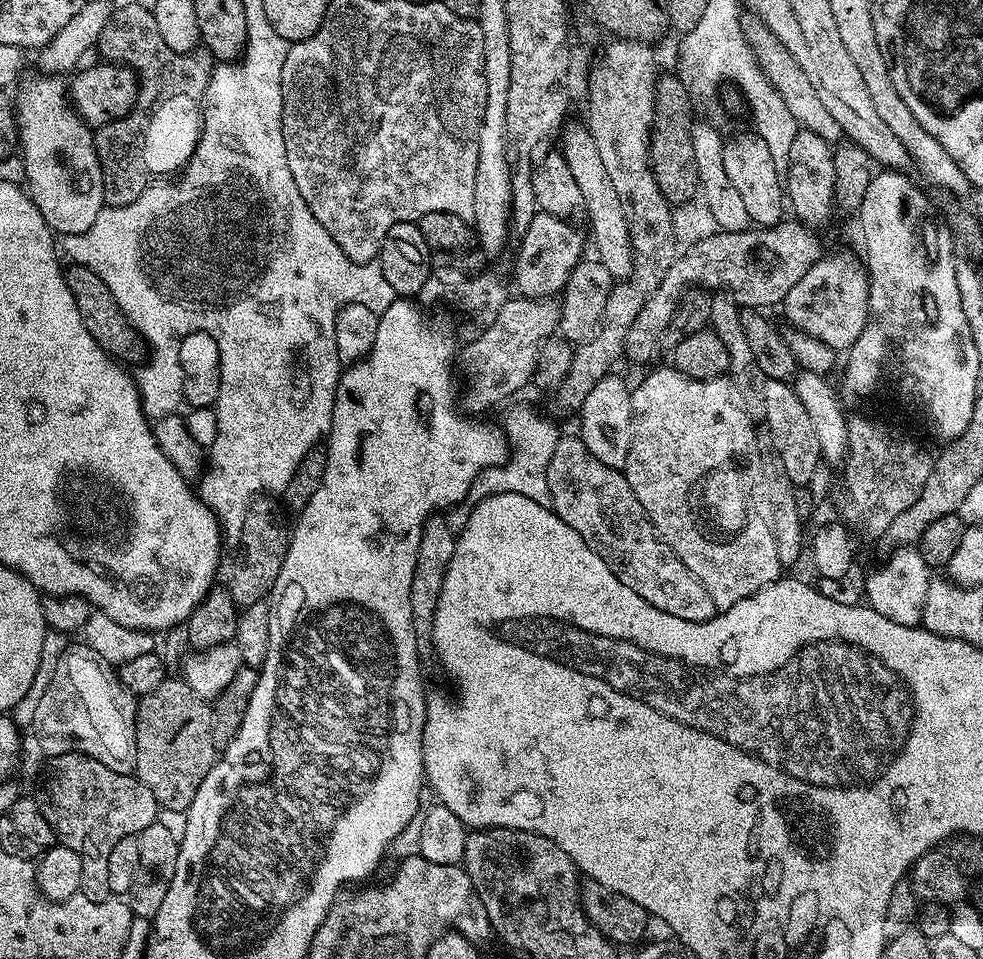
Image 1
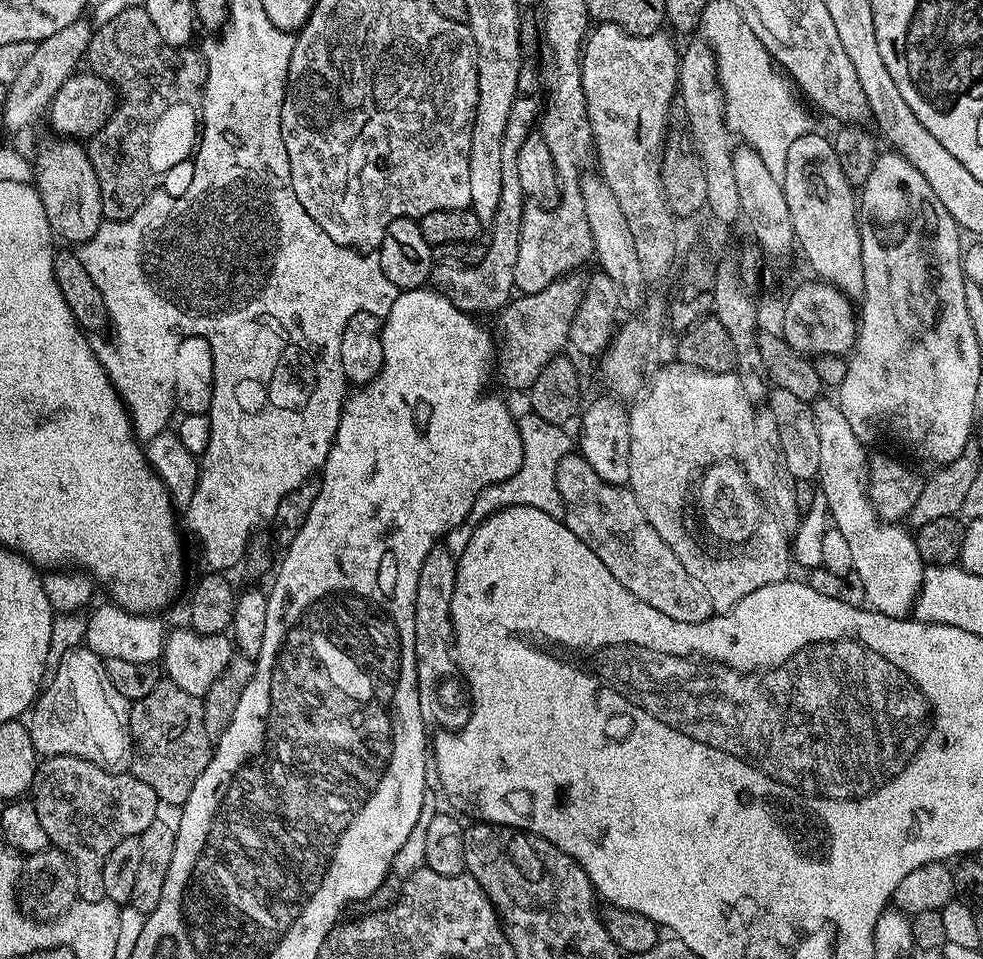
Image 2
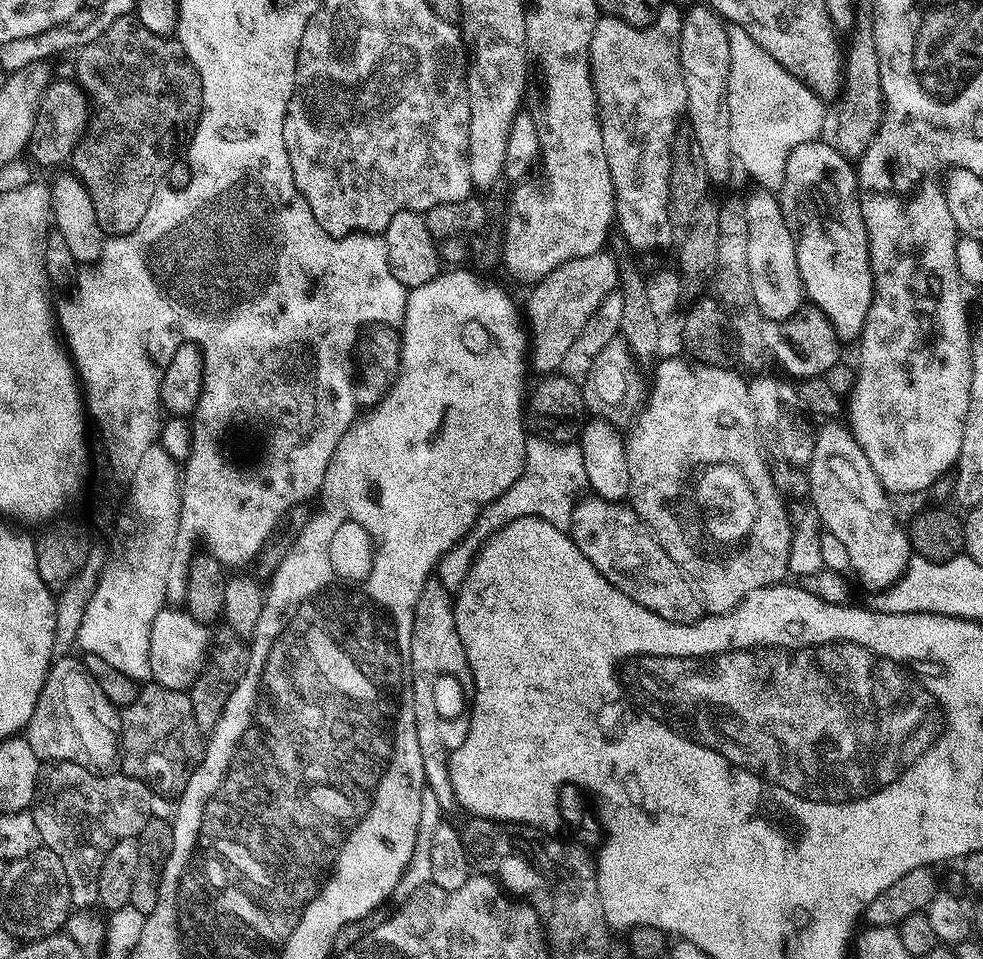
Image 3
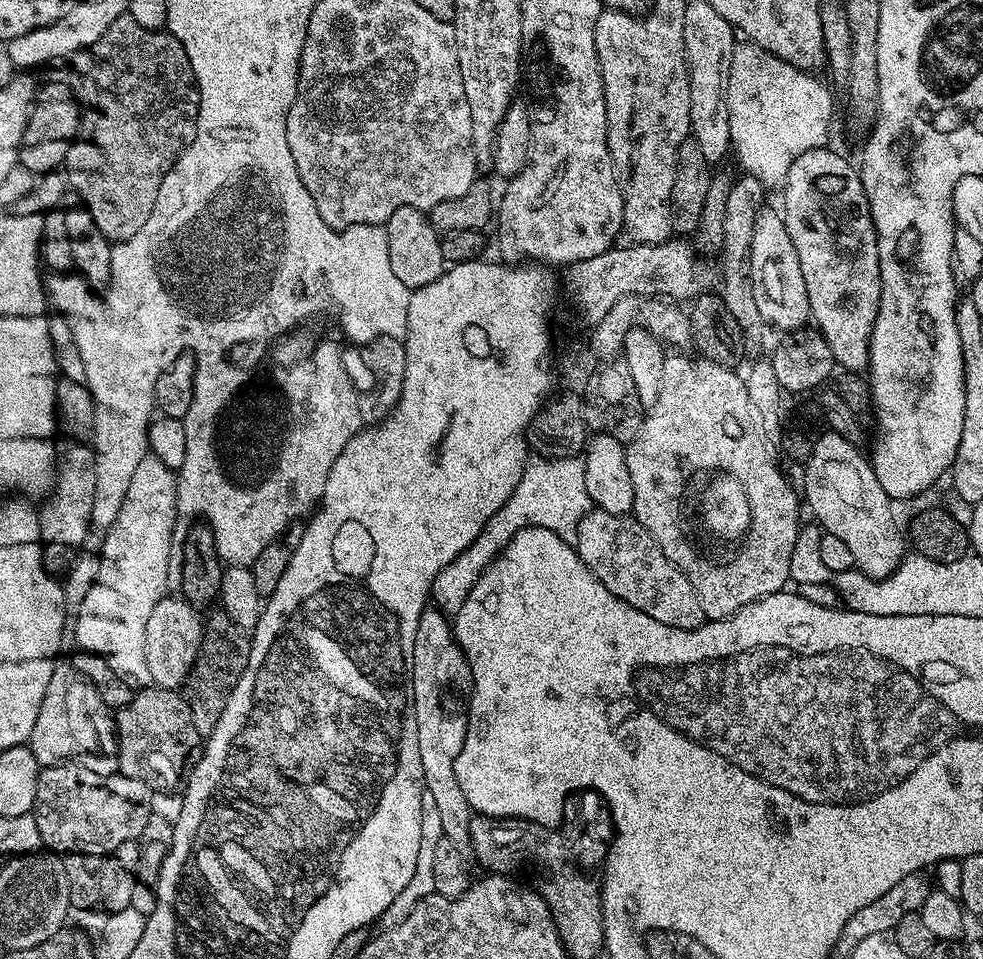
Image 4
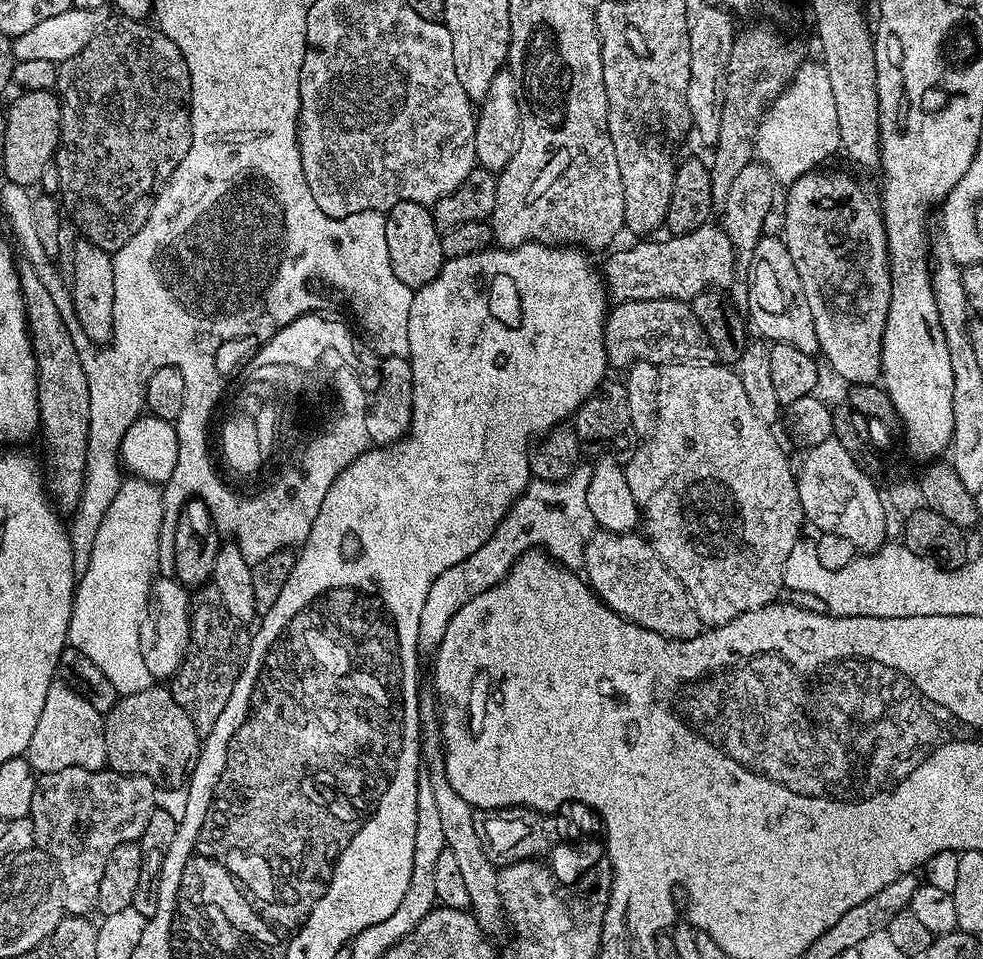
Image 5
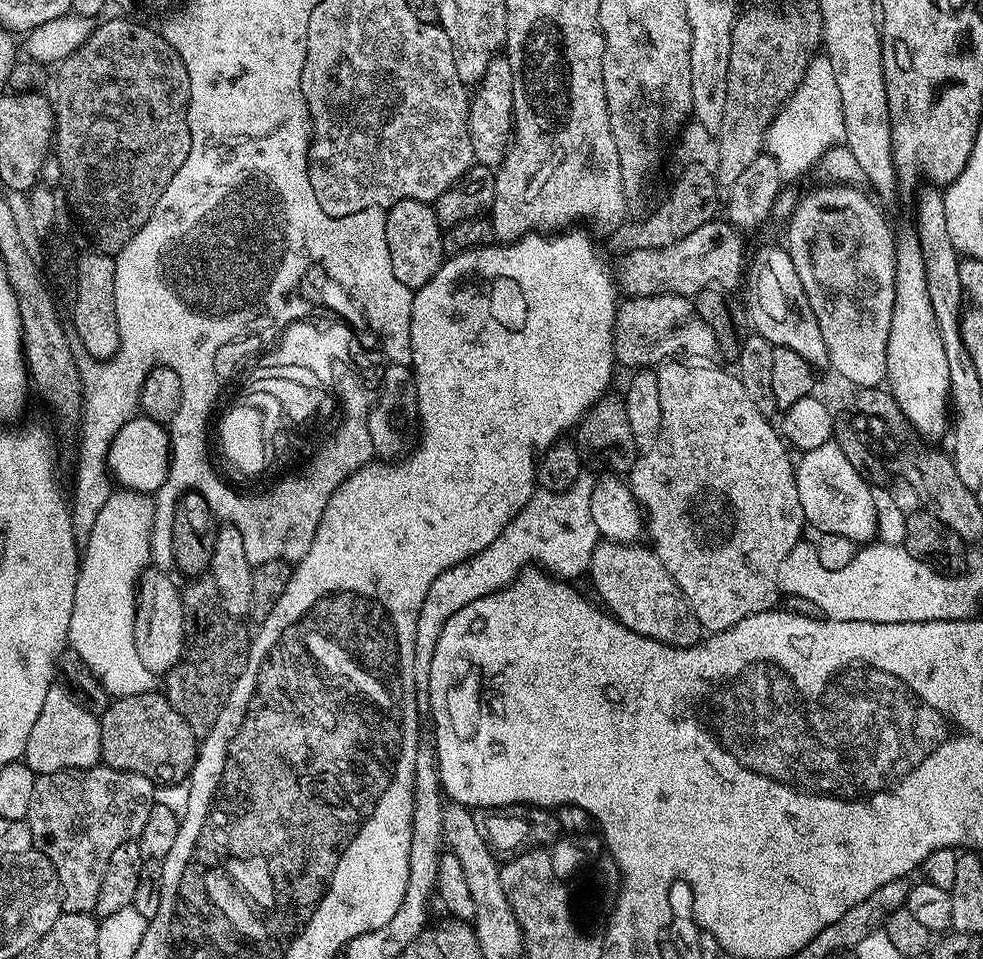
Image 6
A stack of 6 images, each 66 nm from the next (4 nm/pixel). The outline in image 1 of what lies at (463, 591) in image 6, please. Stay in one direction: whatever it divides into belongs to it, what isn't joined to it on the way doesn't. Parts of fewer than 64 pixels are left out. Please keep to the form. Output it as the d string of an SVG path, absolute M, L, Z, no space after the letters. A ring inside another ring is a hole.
M512 408L502 421L504 434L508 438L510 455L503 466L496 466L487 473L487 495L499 492L522 494L526 498L534 498L534 502L551 505L550 486L548 485L548 467L550 458L554 458L554 450L558 446L562 432L544 416L539 416L532 408Z

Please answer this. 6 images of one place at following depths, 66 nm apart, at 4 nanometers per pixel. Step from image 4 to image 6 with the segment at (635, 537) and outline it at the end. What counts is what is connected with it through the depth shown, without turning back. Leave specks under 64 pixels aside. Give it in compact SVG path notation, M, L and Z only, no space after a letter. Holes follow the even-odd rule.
M601 542L592 555L590 577L609 613L630 630L675 648L701 643L702 629L682 590L670 578L651 547L634 548L631 543Z

